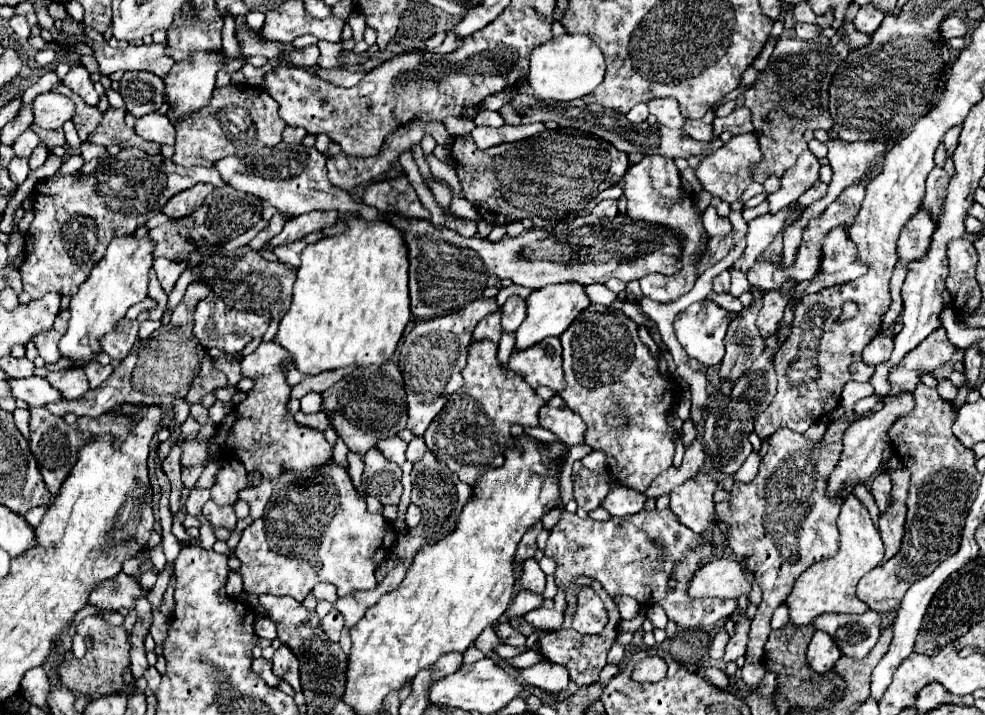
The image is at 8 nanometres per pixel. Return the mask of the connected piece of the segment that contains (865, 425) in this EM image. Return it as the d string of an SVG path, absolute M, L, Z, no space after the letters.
M900 392L896 396L888 396L884 400L882 410L864 416L864 420L854 422L852 426L848 426L848 432L844 434L844 458L840 458L840 464L836 466L836 470L832 472L832 482L830 482L830 492L836 494L840 490L842 484L846 484L844 494L852 492L856 482L866 482L874 472L878 472L880 464L882 464L882 452L886 446L890 446L890 428L894 426L894 422L906 414L910 414L916 408L914 404L914 394L912 392Z

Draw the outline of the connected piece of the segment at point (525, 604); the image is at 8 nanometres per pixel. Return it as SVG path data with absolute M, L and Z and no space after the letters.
M522 590L522 592L518 592L518 596L514 598L512 608L506 612L506 618L510 618L510 616L524 616L526 612L536 610L540 604L542 604L542 596L532 594L532 592L528 592L528 590Z

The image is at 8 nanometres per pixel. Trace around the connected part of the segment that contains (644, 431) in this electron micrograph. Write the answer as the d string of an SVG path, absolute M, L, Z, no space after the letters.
M590 304L570 324L568 332L560 336L564 348L564 376L568 386L558 394L564 398L572 412L582 416L582 420L586 422L585 443L594 449L604 451L608 470L612 472L608 476L598 476L583 467L573 481L573 498L576 498L578 507L584 508L586 512L602 504L602 500L610 492L609 480L644 492L660 472L672 466L672 458L676 452L678 434L674 424L668 420L668 414L674 410L678 400L676 378L660 374L658 358L652 356L648 346L640 342L636 324L632 322L634 320L630 320L622 312L612 312L602 304Z

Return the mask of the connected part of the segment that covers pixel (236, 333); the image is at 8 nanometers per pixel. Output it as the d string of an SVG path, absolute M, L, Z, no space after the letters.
M208 294L204 300L200 300L196 304L194 320L196 320L194 322L194 336L200 340L200 344L204 348L212 348L214 346L214 348L220 348L224 352L242 352L242 348L250 340L262 338L264 332L266 332L266 328L268 328L268 316L256 316L252 312L230 308L216 294Z

